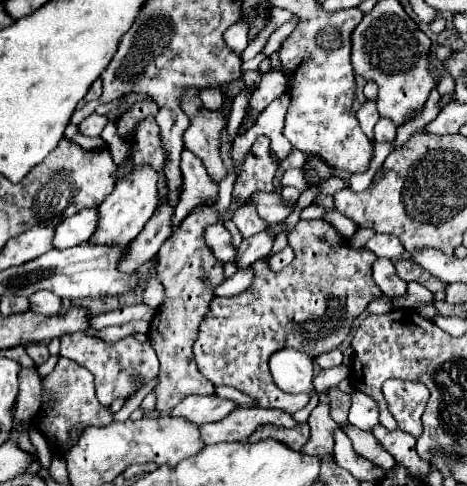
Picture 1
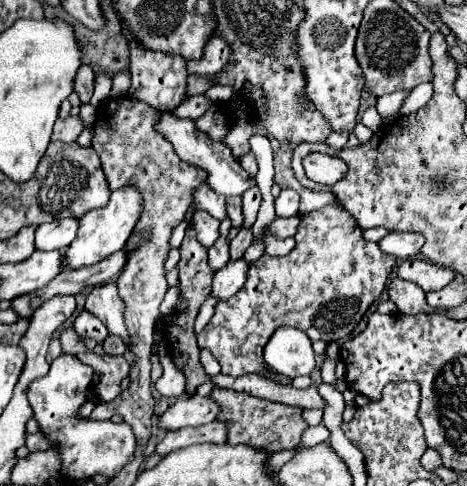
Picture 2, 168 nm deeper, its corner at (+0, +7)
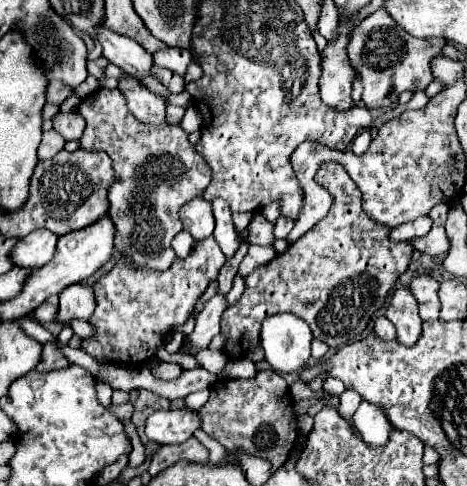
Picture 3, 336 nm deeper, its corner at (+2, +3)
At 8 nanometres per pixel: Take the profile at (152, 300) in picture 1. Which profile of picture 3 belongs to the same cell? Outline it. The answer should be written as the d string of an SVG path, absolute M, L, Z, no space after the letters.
M215 198L213 202L213 214L215 214L215 240L221 246L225 256L233 256L239 248L239 234L233 228L232 213L229 210L229 204L221 199Z

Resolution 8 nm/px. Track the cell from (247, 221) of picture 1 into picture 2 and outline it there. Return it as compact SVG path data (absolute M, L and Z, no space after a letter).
M241 228L241 232L231 240L231 260L243 258L243 254L251 246L251 242L253 242L251 230L249 228Z

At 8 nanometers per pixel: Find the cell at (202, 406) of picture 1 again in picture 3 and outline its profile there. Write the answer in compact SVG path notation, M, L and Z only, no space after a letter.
M189 408L155 410L147 418L145 434L157 444L179 444L193 436L197 428L201 428L199 412L193 412Z

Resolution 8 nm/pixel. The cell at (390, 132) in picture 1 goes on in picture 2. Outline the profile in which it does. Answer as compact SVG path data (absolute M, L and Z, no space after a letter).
M399 90L399 92L393 92L393 94L381 96L381 98L377 100L377 112L379 112L381 116L391 116L391 114L395 114L395 112L403 106L403 102L405 102L407 96L409 96L409 90Z

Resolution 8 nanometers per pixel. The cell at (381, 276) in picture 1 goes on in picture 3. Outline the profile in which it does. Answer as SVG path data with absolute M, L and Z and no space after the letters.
M407 286L393 292L385 316L395 324L397 340L401 340L401 344L417 342L417 336L421 334L421 318L417 310L417 300L415 296L411 296L411 290Z

